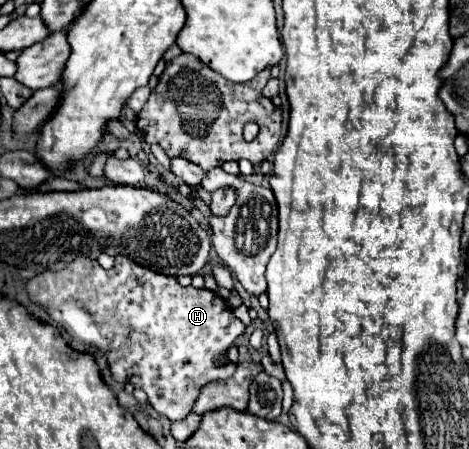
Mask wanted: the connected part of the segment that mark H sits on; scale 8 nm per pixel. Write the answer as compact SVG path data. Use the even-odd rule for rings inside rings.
M125 254L115 256L115 266L111 270L103 270L97 260L89 256L79 256L61 272L43 272L39 276L33 276L25 282L25 288L31 296L31 302L43 304L47 314L57 322L61 322L59 306L63 302L77 302L95 318L101 328L107 326L107 350L103 352L107 356L113 380L121 384L131 382L135 388L145 390L149 404L169 420L183 420L191 412L191 406L203 384L225 380L235 370L235 364L227 358L227 350L235 338L245 332L245 324L233 314L229 304L217 292L193 286L183 288L177 278L139 266ZM217 358L225 358L225 364L217 366Z

